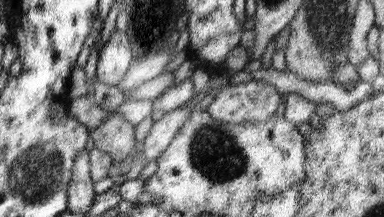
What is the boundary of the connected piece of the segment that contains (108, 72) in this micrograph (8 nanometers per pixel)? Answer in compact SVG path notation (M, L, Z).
M115 29L107 42L104 42L97 60L97 78L105 85L117 86L128 67L132 64L132 49L128 34Z

